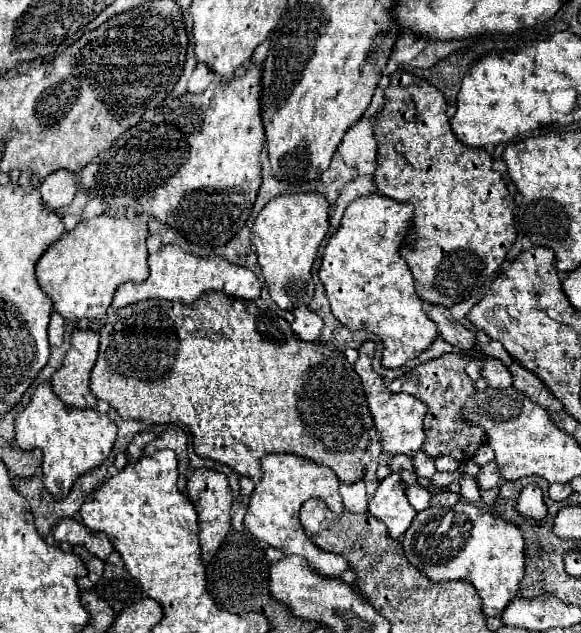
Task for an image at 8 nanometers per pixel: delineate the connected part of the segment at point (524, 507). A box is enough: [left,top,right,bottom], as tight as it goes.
[514,485,546,525]

